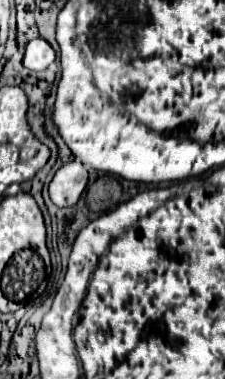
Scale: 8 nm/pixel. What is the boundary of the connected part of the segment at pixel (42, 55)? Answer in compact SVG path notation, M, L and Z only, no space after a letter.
M38 37L38 39L32 39L32 41L26 45L22 63L24 63L26 69L44 71L44 69L48 69L48 67L54 63L54 49L50 47L48 41L44 41L44 39L40 39L40 37Z

